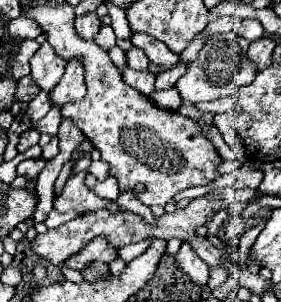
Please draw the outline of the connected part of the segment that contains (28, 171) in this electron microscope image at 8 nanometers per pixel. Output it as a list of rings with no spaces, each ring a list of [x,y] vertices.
[[[36,158],[36,160],[22,160],[16,168],[18,176],[24,176],[24,178],[36,178],[42,170],[44,170],[44,164],[46,160],[44,158]]]

